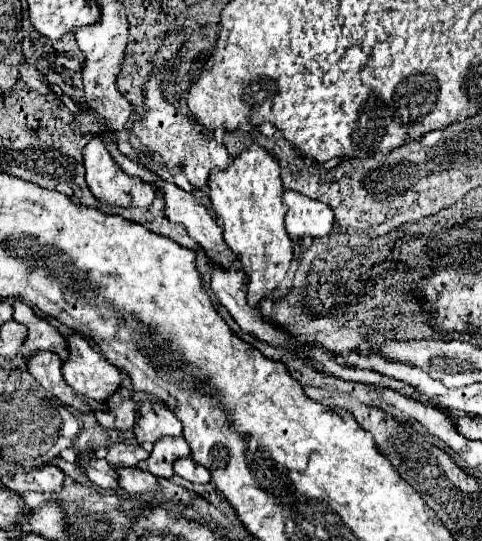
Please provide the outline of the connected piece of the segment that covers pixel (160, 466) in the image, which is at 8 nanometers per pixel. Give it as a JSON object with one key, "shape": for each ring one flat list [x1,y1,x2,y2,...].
{"shape":[[166,437,166,439,160,439,158,443,154,443,150,457,146,461,138,463,138,469,148,471,160,479,170,479,174,475,174,471,172,471,174,459,188,457,188,455,190,455,190,449,188,449,188,443,184,437]]}

